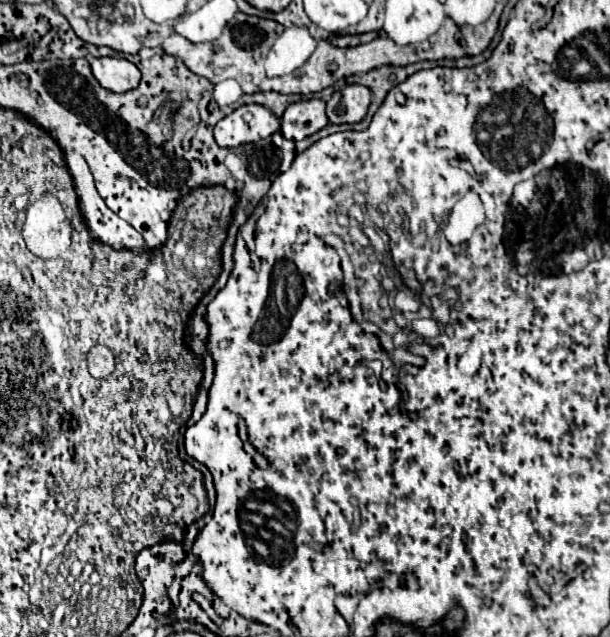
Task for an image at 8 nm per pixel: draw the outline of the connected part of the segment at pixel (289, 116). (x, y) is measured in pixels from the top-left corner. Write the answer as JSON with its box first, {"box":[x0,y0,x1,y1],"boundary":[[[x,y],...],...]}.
{"box":[281,99,329,141],"boundary":[[[307,99],[299,103],[291,103],[281,117],[281,133],[287,139],[301,141],[329,123],[325,115],[325,101]]]}

